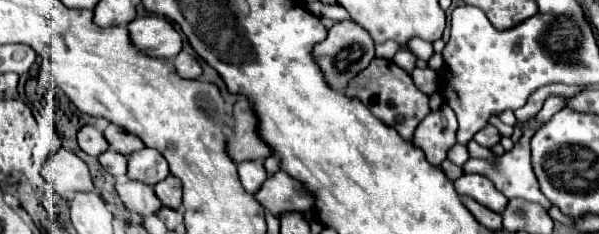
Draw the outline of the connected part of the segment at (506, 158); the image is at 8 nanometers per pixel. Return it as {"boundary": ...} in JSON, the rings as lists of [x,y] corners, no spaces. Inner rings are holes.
{"boundary":[[[522,129],[522,137],[512,147],[512,151],[504,153],[502,157],[496,157],[494,161],[488,161],[488,159],[468,159],[468,163],[464,163],[464,167],[462,167],[462,171],[464,173],[482,173],[508,199],[520,197],[520,199],[526,199],[526,201],[532,201],[532,203],[540,203],[548,211],[552,207],[552,203],[548,199],[544,199],[544,195],[540,193],[538,183],[536,183],[536,177],[534,177],[534,171],[532,171],[532,163],[530,163],[530,139],[532,139],[532,135],[534,135],[534,129]]]}

